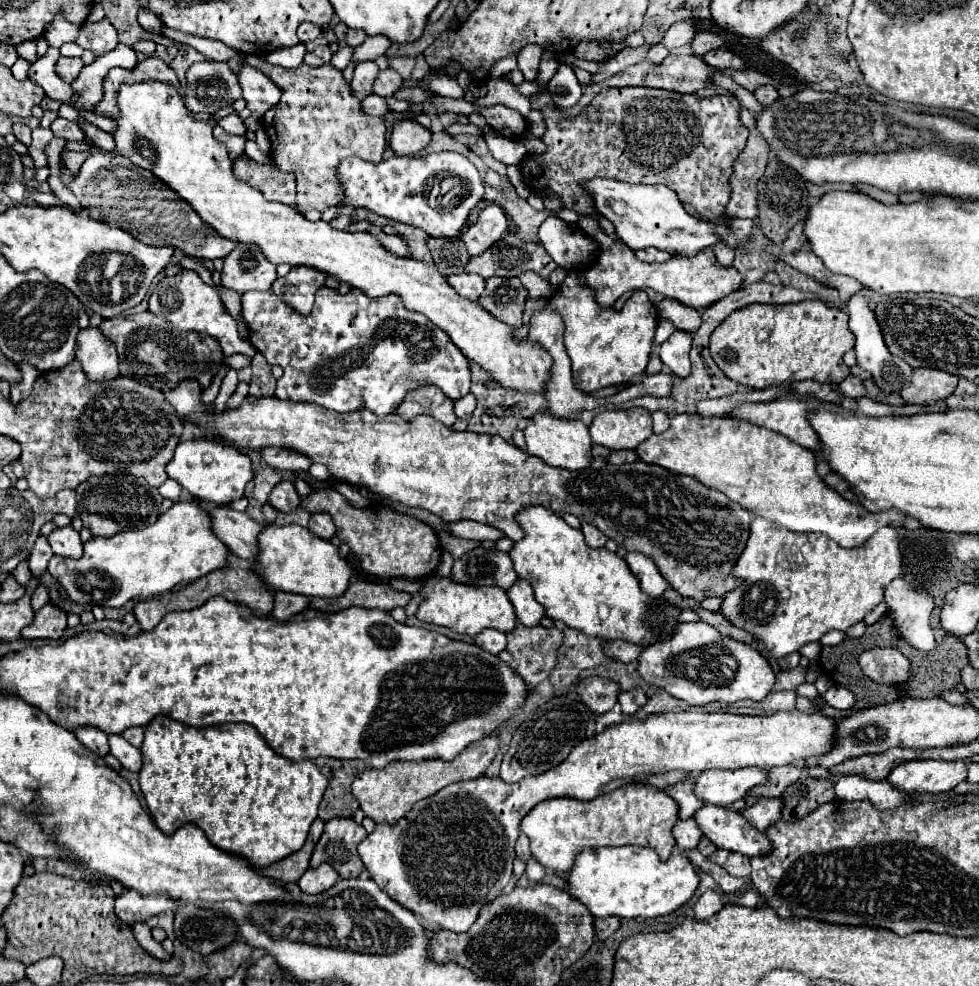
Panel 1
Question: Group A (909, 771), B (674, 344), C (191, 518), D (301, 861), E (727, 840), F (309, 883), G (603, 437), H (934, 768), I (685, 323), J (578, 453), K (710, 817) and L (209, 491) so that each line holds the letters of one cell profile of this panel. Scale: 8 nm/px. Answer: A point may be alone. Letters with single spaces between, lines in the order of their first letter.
A H
B
C
D
E K
F
G
I
J
L

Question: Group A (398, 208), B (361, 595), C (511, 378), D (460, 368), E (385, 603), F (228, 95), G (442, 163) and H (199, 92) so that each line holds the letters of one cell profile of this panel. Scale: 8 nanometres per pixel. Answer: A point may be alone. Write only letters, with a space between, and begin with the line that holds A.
A G
B E
C
D
F H

